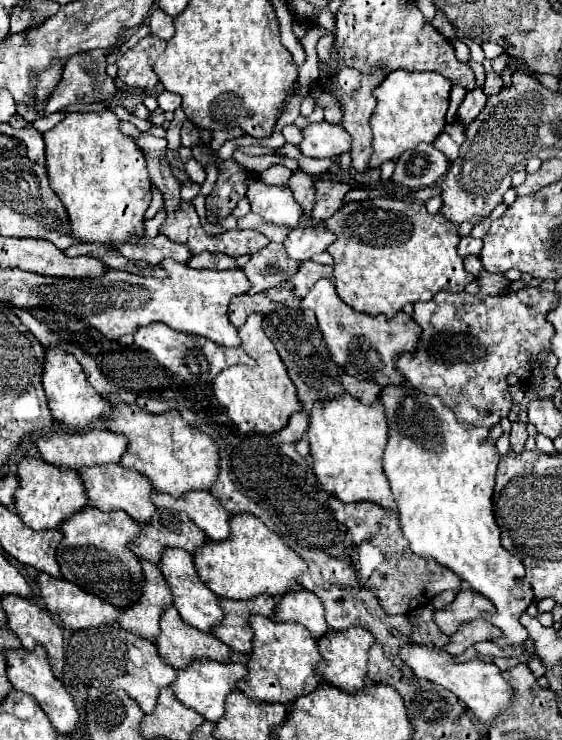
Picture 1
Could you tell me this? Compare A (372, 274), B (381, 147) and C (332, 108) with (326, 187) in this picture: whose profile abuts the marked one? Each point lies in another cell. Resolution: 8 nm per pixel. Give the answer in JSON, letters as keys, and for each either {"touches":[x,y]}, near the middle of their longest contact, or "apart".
{"A":{"touches":[334,213]},"B":"apart","C":"apart"}

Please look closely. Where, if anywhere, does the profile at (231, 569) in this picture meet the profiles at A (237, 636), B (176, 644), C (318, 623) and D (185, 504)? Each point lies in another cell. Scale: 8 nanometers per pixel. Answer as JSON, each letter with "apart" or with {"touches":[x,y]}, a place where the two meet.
{"A":{"touches":[248,599]},"B":"apart","C":{"touches":[288,591]},"D":{"touches":[227,536]}}

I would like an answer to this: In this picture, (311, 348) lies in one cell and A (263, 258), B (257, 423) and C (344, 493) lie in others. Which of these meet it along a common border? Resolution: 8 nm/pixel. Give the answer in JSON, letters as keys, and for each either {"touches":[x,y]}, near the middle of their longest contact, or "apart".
{"A":{"touches":[266,290]},"B":{"touches":[290,378]},"C":{"touches":[324,399]}}

